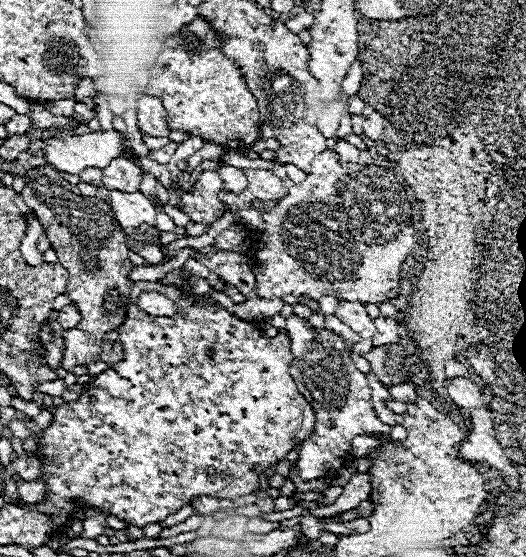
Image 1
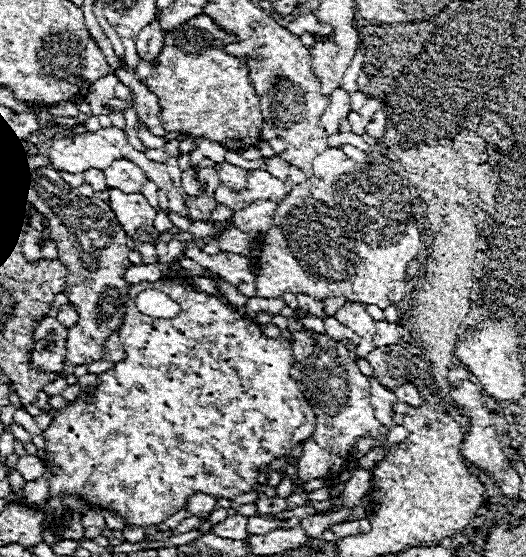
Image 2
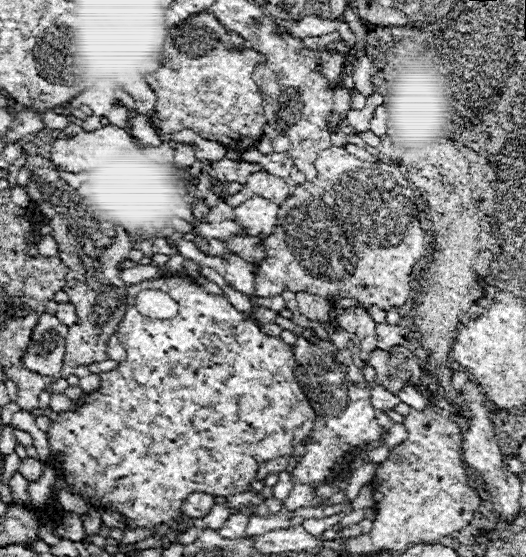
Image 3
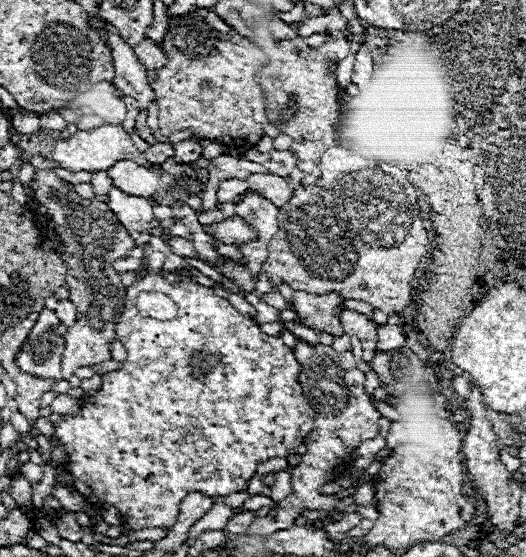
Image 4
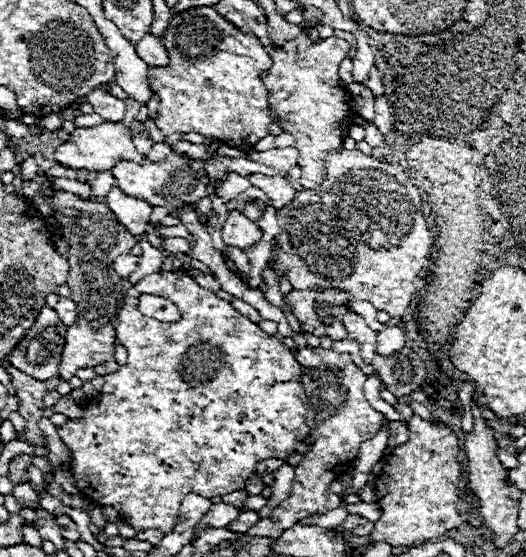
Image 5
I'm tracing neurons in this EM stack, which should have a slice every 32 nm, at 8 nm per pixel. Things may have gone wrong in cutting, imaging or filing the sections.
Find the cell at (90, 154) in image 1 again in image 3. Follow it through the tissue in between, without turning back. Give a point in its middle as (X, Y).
(89, 151)

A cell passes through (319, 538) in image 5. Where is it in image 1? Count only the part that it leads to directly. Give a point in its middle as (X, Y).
(260, 545)

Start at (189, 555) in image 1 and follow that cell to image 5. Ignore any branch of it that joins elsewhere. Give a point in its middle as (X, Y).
(216, 549)

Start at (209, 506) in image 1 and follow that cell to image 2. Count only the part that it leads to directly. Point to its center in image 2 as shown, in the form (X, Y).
(201, 506)

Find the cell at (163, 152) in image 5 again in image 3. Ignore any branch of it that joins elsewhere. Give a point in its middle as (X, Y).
(164, 154)

